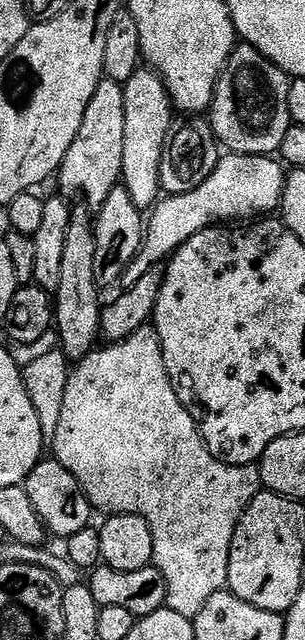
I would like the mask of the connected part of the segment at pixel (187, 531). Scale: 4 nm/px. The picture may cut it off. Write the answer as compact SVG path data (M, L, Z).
M154 325L142 326L137 332L133 332L125 340L104 345L102 348L92 350L89 357L83 359L70 371L68 376L68 386L65 388L64 408L61 410L61 420L58 421L56 438L53 445L54 461L60 462L81 484L81 488L87 493L87 498L91 501L92 507L96 511L107 510L111 514L132 514L141 516L149 524L149 532L153 532L153 565L165 576L167 585L166 609L177 612L181 616L194 620L197 612L205 608L205 603L209 596L224 590L229 576L229 552L233 544L233 536L237 524L241 520L243 511L248 504L261 493L261 483L259 480L259 467L252 464L250 466L227 466L221 460L217 460L209 452L209 448L203 442L203 437L199 435L199 426L189 416L189 412L177 400L177 392L169 380L169 372L165 368L163 359L163 349L161 340L157 336Z

